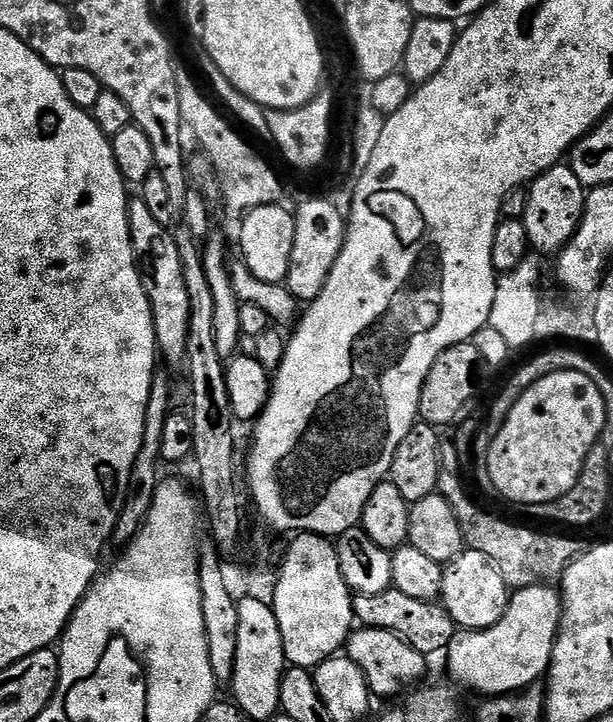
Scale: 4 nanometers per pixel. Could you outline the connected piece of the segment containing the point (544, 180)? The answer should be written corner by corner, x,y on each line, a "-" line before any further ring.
561,162
546,170
532,181
527,189
528,201
523,222
526,226
528,243
537,253
553,252
559,254
574,238
584,217
586,190
567,163

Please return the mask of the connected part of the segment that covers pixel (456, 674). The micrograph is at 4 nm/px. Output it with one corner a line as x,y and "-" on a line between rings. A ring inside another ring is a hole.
532,585
517,589
508,600
506,613
502,619
484,629
459,629
448,643
444,654
451,678
464,687
482,694
481,697
505,696
523,691
535,685
547,673
549,660
553,654
553,644
560,630
563,601
560,593
551,585

